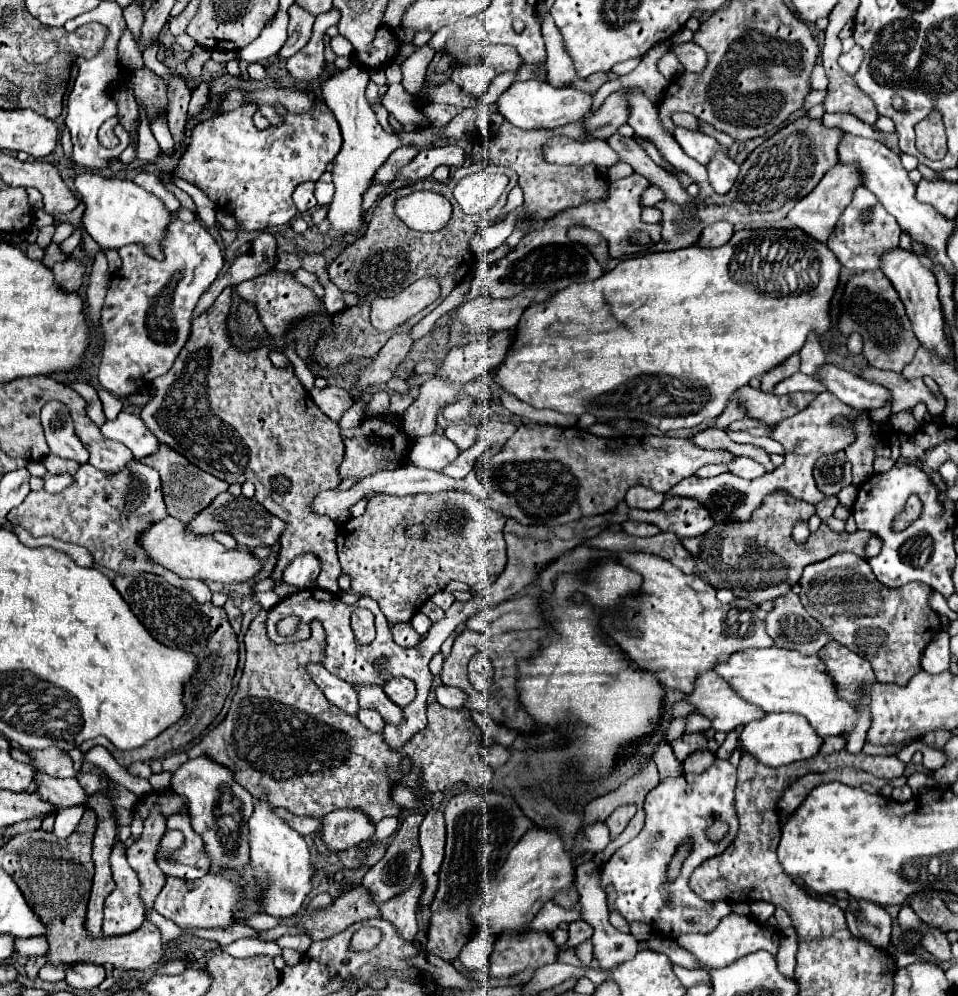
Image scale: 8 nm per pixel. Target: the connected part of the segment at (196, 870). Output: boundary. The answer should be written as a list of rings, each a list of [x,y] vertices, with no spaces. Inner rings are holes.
[[[172,815],[172,819],[166,821],[166,831],[178,829],[184,833],[184,847],[178,851],[156,851],[156,863],[164,871],[166,877],[178,877],[178,879],[200,879],[210,869],[210,859],[206,859],[202,839],[194,835],[194,829],[190,827],[190,817],[186,815]]]

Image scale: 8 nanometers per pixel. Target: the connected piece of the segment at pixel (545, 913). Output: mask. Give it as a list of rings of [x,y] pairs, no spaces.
[[[548,901],[542,911],[534,917],[534,923],[530,923],[530,927],[526,931],[546,931],[546,933],[552,933],[558,923],[566,921],[566,923],[572,923],[572,921],[580,921],[582,919],[582,907],[580,903],[576,903],[572,909],[564,909],[560,905],[556,905],[554,901]]]

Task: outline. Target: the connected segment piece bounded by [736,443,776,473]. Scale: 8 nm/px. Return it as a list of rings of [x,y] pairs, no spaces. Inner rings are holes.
[[[738,443],[736,451],[738,451],[738,453],[748,455],[748,457],[752,457],[754,461],[760,461],[760,463],[764,465],[766,473],[770,473],[770,471],[774,471],[774,469],[776,469],[776,467],[772,465],[772,461],[770,461],[770,455],[768,455],[764,449],[760,449],[760,447],[754,447],[754,445],[740,445],[740,443]]]

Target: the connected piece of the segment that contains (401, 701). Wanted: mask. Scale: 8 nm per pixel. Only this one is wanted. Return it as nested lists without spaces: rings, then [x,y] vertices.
[[[390,679],[382,689],[398,707],[406,707],[406,703],[414,699],[414,683],[410,683],[410,679]]]

